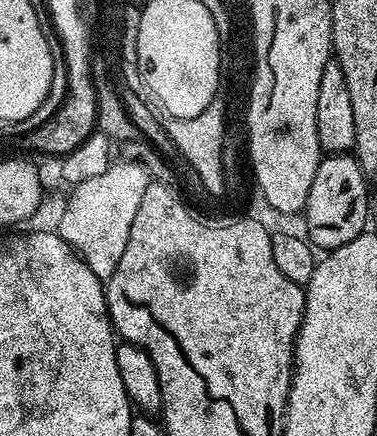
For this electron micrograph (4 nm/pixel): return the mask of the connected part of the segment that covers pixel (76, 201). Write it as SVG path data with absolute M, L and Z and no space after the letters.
M115 161L105 173L70 188L71 196L59 215L57 234L83 256L85 265L93 269L98 279L106 281L113 277L113 269L117 269L117 261L121 261L121 253L125 253L129 229L133 229L133 217L137 217L137 208L141 205L141 197L145 197L148 182L147 171L141 169L141 165Z

